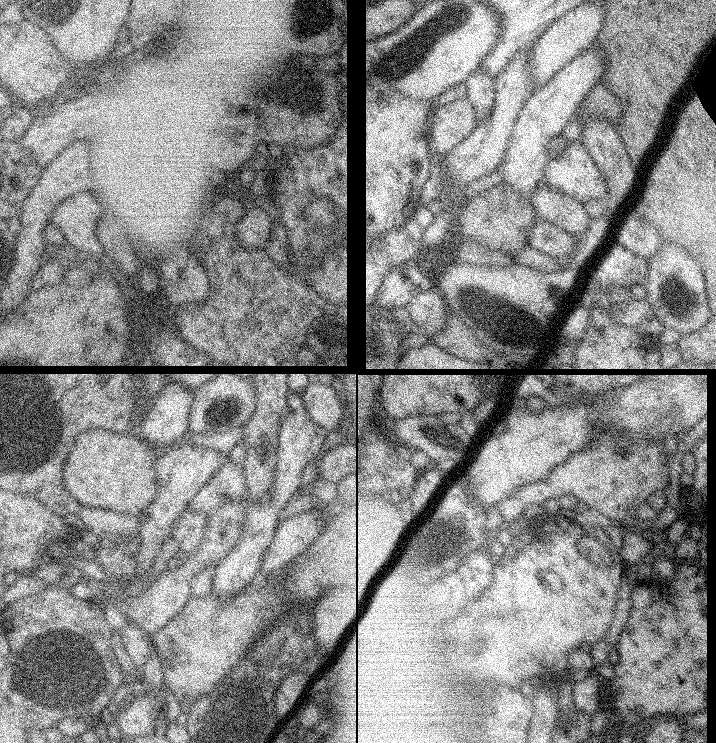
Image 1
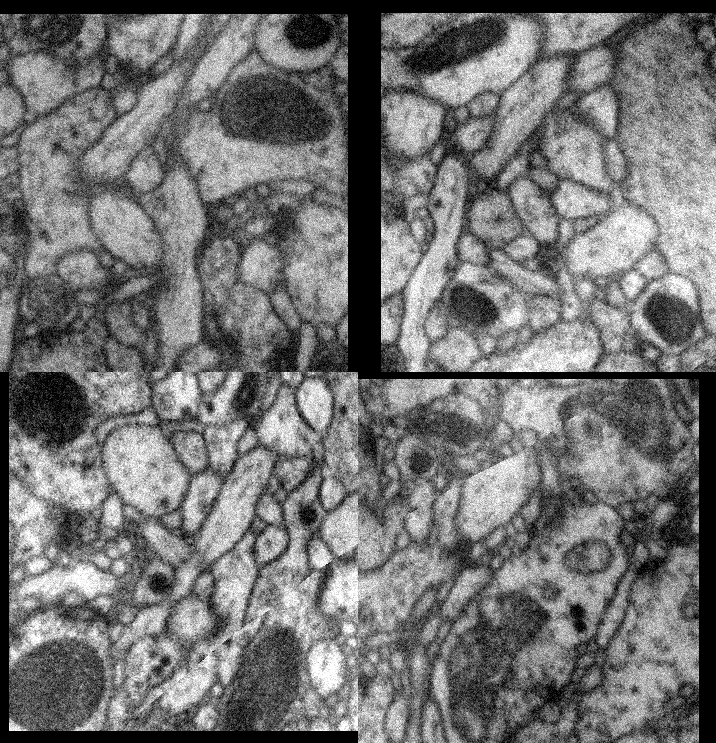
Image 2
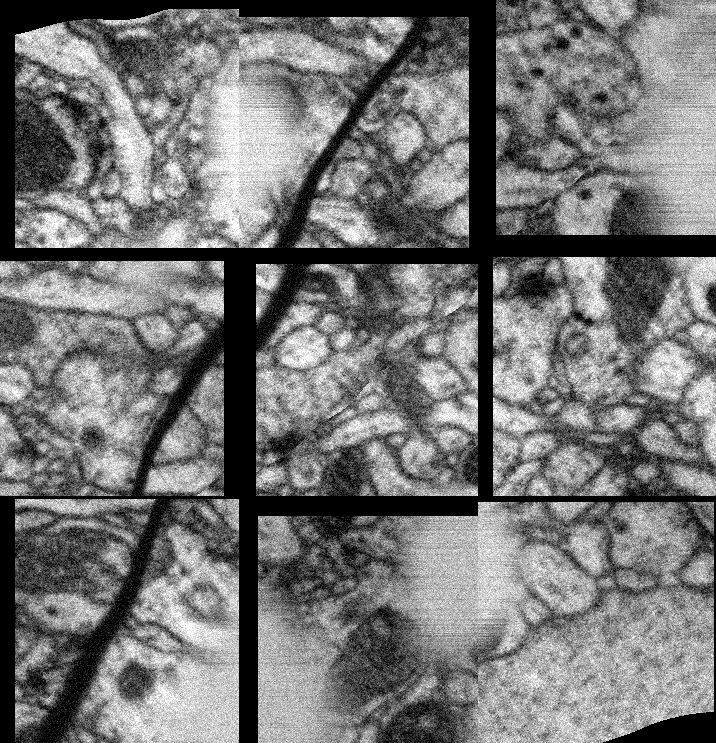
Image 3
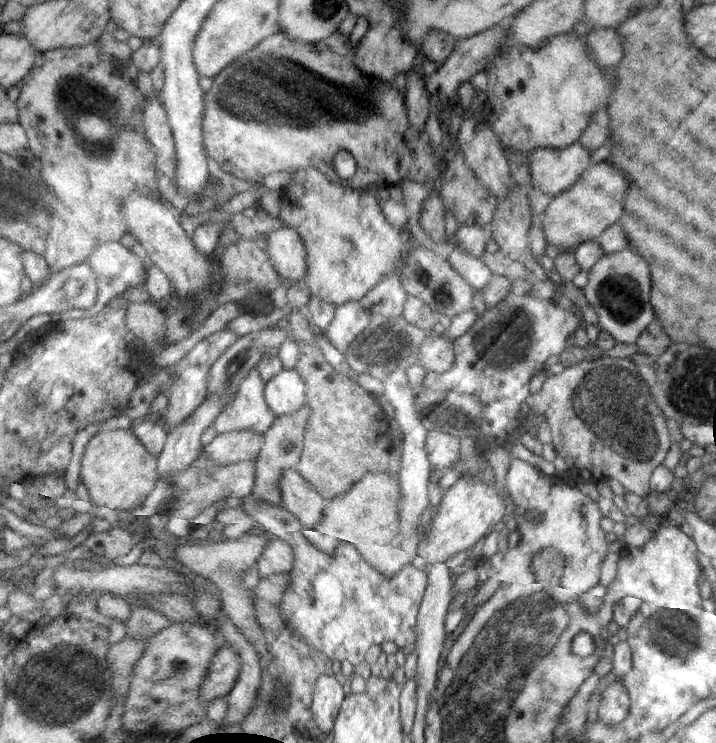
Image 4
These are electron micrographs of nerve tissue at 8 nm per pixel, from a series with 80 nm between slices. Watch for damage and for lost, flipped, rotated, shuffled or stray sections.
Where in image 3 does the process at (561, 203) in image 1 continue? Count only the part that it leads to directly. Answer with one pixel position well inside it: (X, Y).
(603, 491)

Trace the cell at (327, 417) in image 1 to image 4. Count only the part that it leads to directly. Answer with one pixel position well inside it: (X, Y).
(286, 392)

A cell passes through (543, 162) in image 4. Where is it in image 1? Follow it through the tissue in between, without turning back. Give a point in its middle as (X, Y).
(577, 175)

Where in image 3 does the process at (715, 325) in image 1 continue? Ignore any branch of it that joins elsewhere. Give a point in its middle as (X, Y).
(464, 689)

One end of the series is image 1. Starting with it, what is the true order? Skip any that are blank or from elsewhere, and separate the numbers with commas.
1, 2, 3, 4

